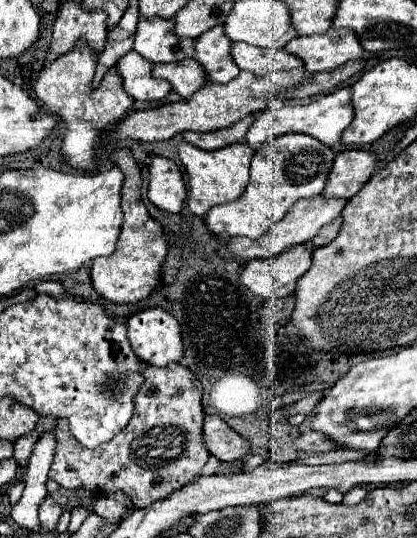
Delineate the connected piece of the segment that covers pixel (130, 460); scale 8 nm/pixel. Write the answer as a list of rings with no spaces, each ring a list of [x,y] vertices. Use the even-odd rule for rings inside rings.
[[[169,363],[161,369],[149,365],[143,371],[143,377],[145,385],[135,395],[135,413],[131,417],[129,429],[123,429],[109,443],[89,451],[73,439],[67,421],[61,419],[57,423],[57,447],[49,479],[73,491],[121,491],[131,499],[135,509],[143,509],[159,499],[167,499],[171,491],[193,483],[193,479],[203,473],[209,451],[203,445],[203,387],[197,389],[195,373],[179,363]]]

